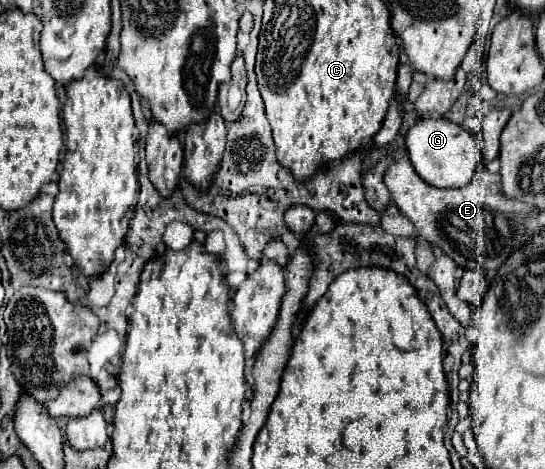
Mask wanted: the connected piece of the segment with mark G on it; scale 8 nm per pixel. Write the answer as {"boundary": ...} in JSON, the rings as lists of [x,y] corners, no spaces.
{"boundary":[[[422,118],[416,122],[406,134],[406,150],[418,176],[436,188],[466,186],[472,180],[480,160],[480,148],[472,134],[466,128],[444,118]]]}

